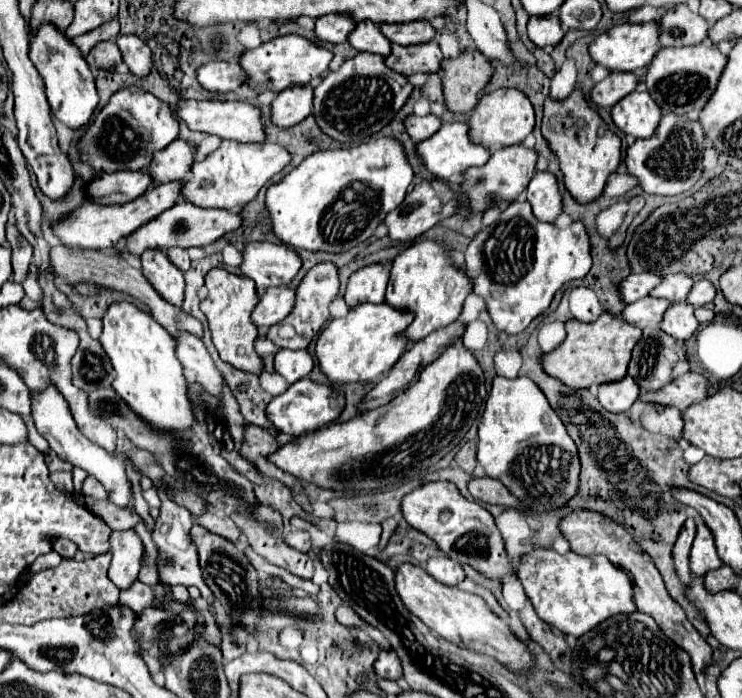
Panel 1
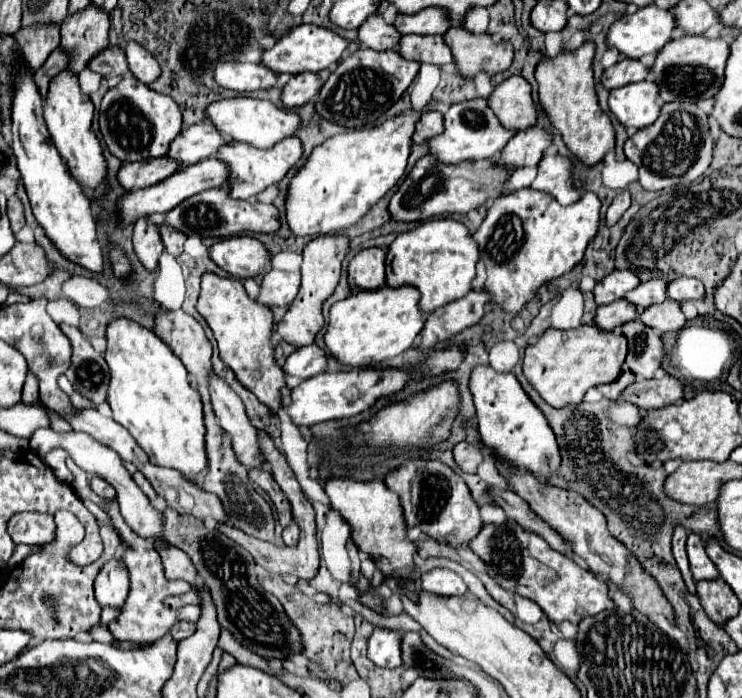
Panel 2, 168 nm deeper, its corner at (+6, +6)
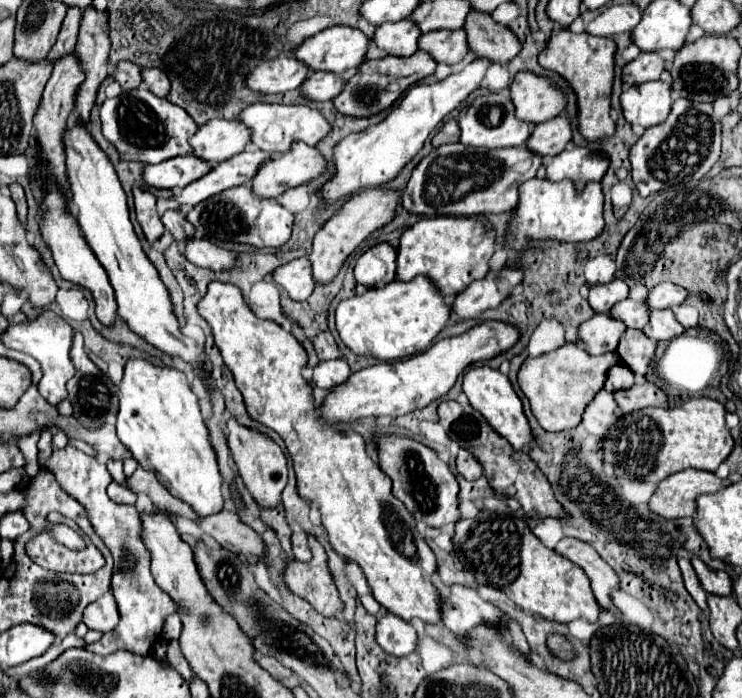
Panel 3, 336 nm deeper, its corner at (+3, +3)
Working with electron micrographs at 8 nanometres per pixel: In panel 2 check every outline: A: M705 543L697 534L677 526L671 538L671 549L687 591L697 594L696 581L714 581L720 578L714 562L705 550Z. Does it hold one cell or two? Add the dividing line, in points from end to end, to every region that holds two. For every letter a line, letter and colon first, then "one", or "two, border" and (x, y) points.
A: two, border (689, 531), (685, 542), (685, 549), (689, 569), (695, 581)

